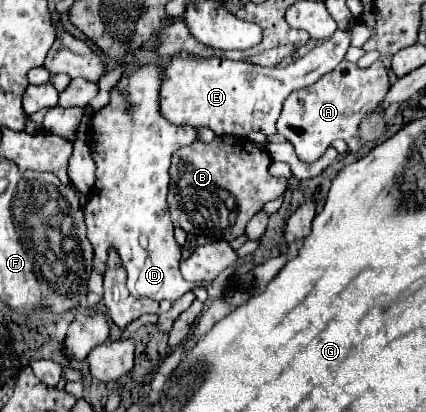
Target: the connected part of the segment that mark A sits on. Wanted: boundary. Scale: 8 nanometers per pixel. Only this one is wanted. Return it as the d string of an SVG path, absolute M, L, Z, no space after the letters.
M342 60L332 72L328 72L328 76L322 76L316 84L312 84L312 88L302 88L288 96L280 120L276 124L278 132L294 144L298 158L306 164L316 162L326 152L326 148L338 138L342 138L348 144L350 152L358 152L358 126L364 120L364 116L372 112L376 104L380 104L388 88L388 72L380 60L366 70L358 68L354 62Z

